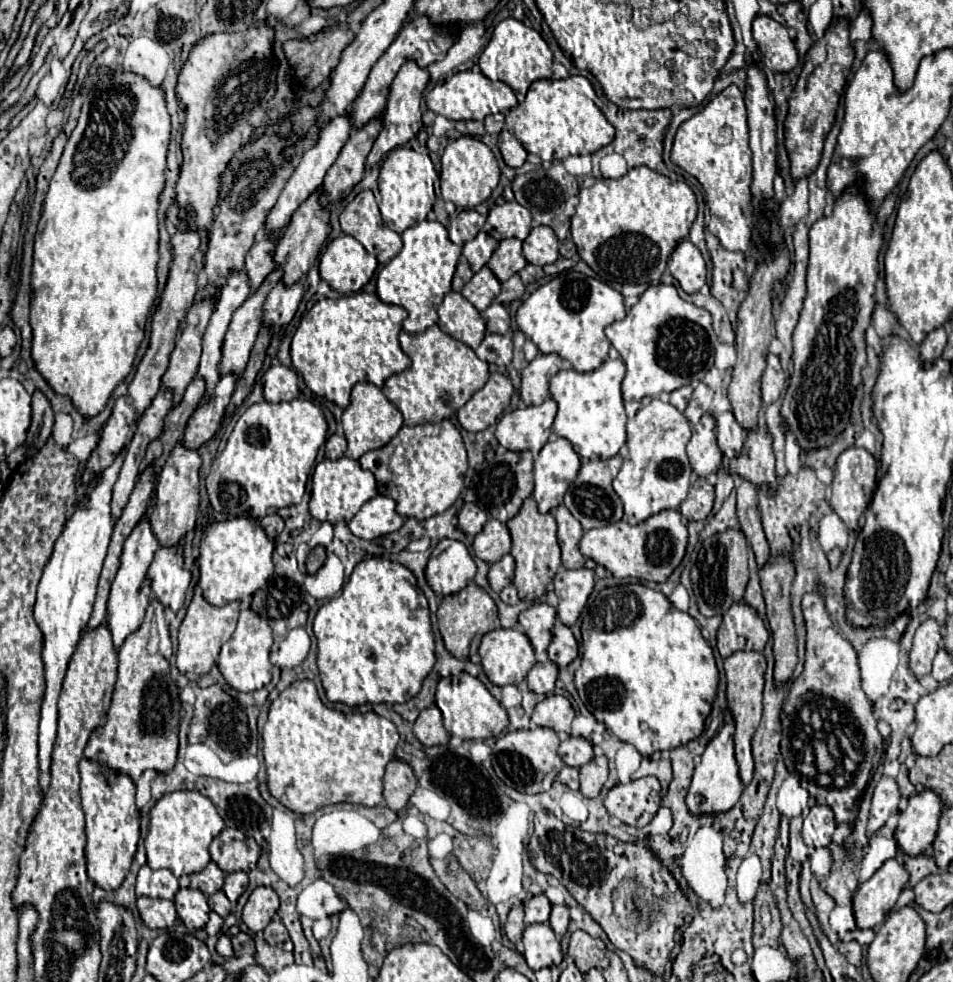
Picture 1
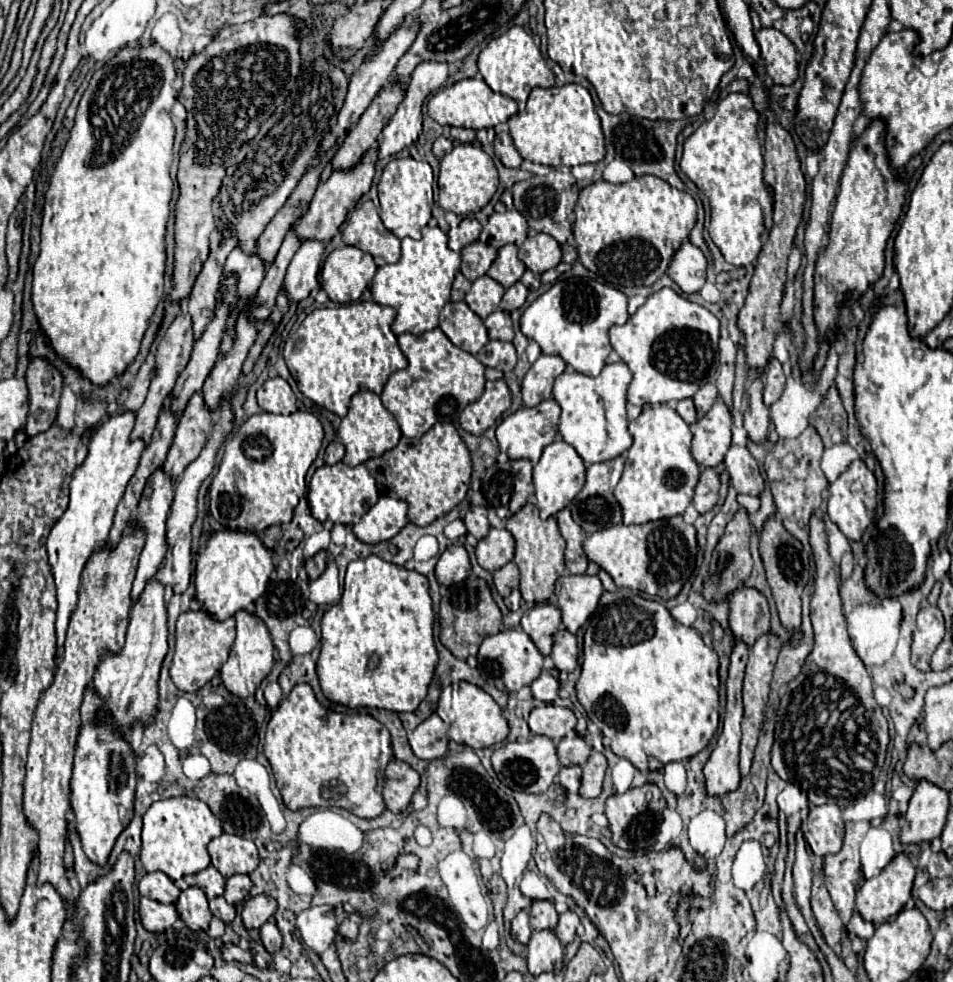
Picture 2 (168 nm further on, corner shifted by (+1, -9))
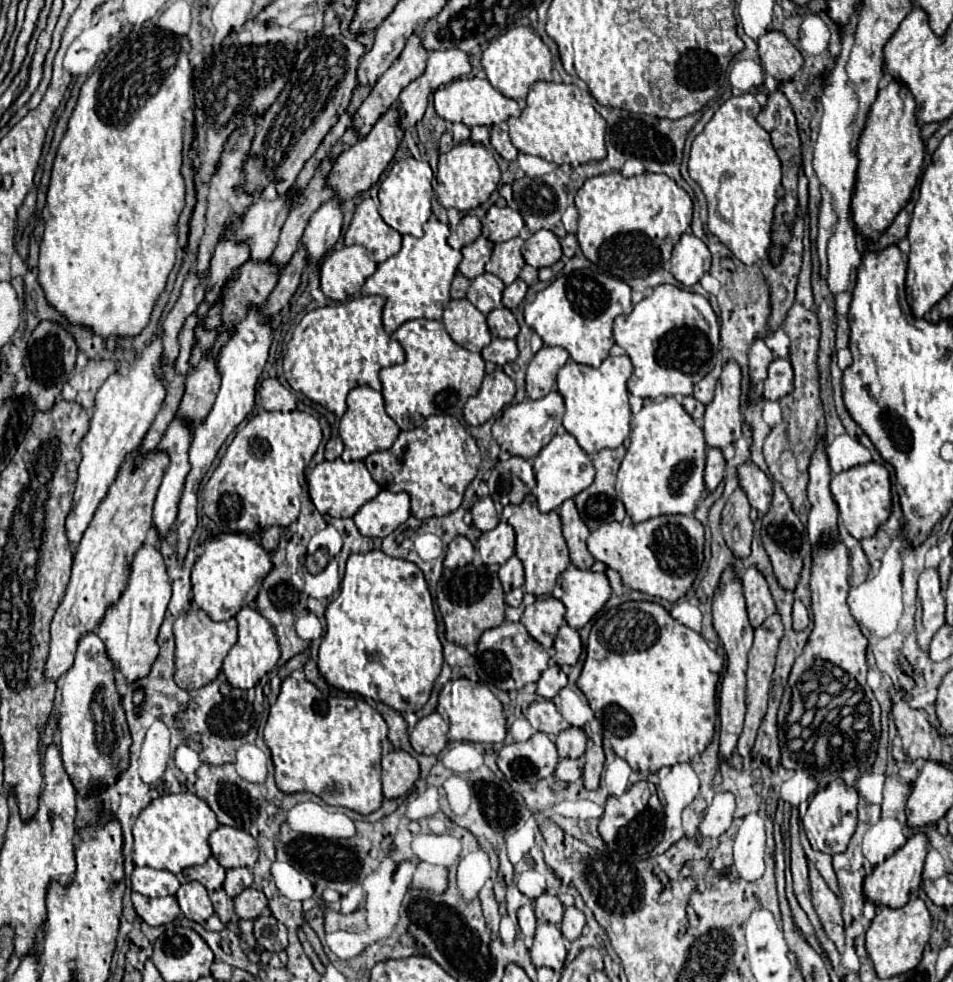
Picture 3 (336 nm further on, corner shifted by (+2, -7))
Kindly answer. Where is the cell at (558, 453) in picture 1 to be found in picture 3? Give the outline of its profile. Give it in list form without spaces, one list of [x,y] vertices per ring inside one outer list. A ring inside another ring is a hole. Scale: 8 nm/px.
[[[569,432],[557,434],[545,448],[541,448],[541,452],[531,460],[531,466],[537,478],[535,496],[541,512],[557,510],[565,500],[583,492],[593,482],[593,476],[595,476],[595,468],[589,454],[581,450],[575,436],[571,436]]]

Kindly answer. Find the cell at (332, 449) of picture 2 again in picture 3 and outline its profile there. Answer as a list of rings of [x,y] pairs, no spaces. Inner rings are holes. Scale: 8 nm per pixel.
[[[331,436],[325,446],[325,460],[335,460],[343,452],[343,440],[339,436]]]

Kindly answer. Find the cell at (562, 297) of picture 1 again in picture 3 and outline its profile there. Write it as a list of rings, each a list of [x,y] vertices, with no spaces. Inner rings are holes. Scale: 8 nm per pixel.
[[[577,270],[571,274],[563,274],[553,280],[545,290],[537,292],[535,300],[525,306],[525,322],[543,338],[545,346],[561,346],[571,358],[579,364],[587,364],[599,368],[601,362],[609,356],[611,346],[615,344],[611,334],[611,324],[619,314],[629,314],[633,310],[631,304],[631,288],[623,280],[615,280],[611,276],[593,272],[593,270]]]

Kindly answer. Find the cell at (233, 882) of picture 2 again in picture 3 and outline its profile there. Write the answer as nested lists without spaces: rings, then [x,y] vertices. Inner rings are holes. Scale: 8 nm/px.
[[[231,868],[231,870],[227,870],[227,878],[223,882],[223,890],[231,898],[235,898],[237,894],[241,894],[251,884],[253,884],[253,874],[251,874],[249,868]]]

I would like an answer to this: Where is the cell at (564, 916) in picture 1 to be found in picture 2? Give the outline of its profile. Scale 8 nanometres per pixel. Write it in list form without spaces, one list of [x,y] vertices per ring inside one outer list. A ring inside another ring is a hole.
[[[564,912],[564,914],[560,914],[560,920],[558,920],[558,926],[556,926],[556,930],[554,930],[554,934],[558,936],[558,940],[566,946],[566,944],[570,944],[572,940],[574,940],[574,936],[576,936],[576,928],[580,926],[580,920],[578,920],[578,916],[574,914],[574,912]]]

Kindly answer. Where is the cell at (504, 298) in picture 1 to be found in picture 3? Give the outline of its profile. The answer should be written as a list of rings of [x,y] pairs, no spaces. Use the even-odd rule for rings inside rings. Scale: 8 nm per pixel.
[[[517,278],[511,286],[507,286],[503,290],[503,306],[509,310],[517,308],[521,304],[521,300],[525,298],[525,292],[527,292],[527,284],[521,278]]]

